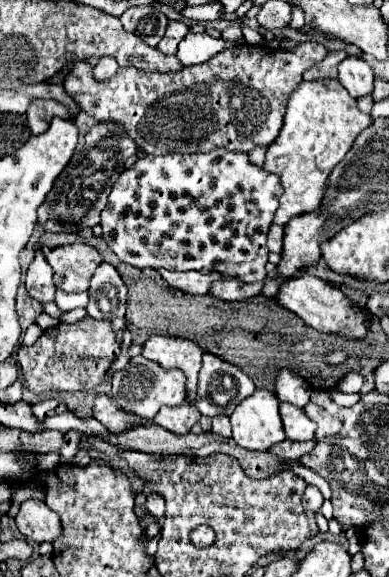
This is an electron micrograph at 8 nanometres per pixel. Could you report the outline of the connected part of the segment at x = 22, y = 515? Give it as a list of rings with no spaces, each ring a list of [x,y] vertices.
[[[26,500],[16,514],[16,526],[28,540],[34,542],[50,542],[54,536],[58,536],[58,532],[62,532],[58,514],[42,500]]]

